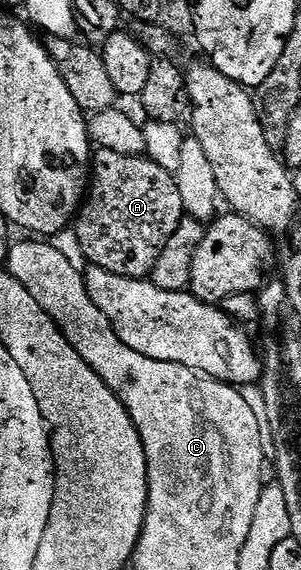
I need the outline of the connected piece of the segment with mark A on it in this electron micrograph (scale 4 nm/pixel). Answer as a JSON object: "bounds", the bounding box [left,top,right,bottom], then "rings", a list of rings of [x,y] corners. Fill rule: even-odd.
{"bounds":[75,149,186,279],"rings":[[[97,149],[91,155],[91,178],[87,183],[87,194],[75,216],[75,230],[79,237],[79,245],[83,245],[83,253],[86,260],[92,266],[101,267],[107,273],[115,273],[119,277],[131,277],[132,279],[144,279],[152,276],[155,269],[155,261],[159,261],[159,253],[163,253],[163,247],[171,238],[171,233],[179,229],[181,220],[186,218],[183,197],[179,197],[179,185],[175,185],[175,174],[172,171],[163,169],[163,165],[155,165],[155,161],[145,155],[124,155],[115,153],[111,149]]]}

